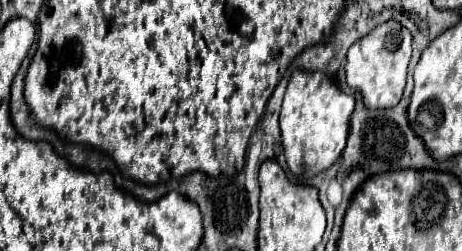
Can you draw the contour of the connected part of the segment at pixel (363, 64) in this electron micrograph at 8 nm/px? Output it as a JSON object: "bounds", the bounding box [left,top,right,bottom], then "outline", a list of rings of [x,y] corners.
{"bounds":[345,22,411,110],"outline":[[[385,22],[373,28],[369,36],[363,36],[349,48],[345,62],[347,84],[363,94],[365,108],[369,110],[393,108],[399,104],[403,96],[409,58],[411,58],[411,32],[399,22]]]}

